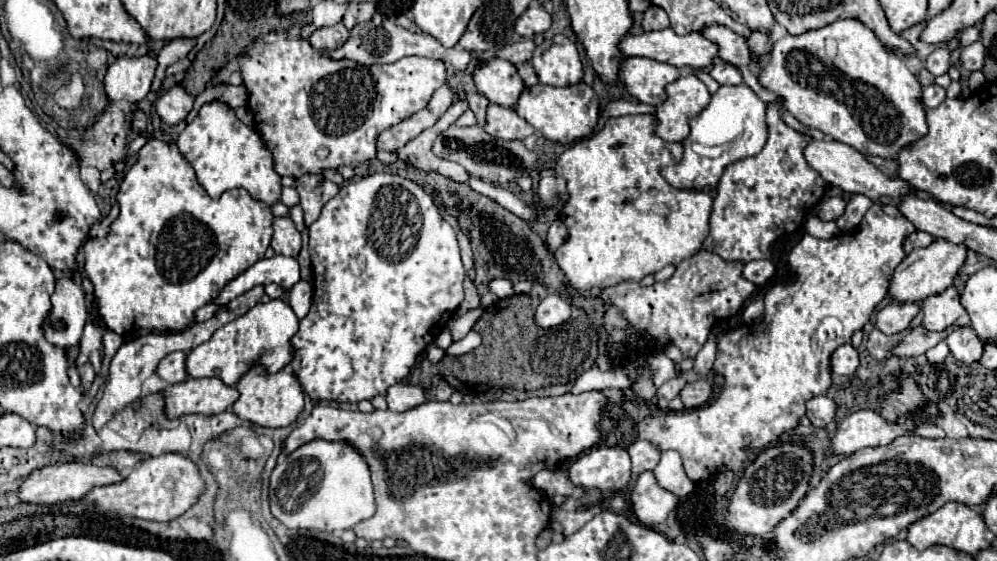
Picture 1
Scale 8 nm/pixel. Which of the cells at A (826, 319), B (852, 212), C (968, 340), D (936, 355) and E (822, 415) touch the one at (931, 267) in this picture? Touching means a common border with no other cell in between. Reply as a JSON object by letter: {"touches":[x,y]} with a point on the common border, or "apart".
{"A":{"touches":[893,273]},"B":"apart","C":"apart","D":"apart","E":"apart"}

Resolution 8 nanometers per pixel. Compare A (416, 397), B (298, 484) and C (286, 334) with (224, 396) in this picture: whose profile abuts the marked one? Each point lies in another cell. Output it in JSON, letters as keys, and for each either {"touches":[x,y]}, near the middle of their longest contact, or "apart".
{"A":"apart","B":"apart","C":{"touches":[214,377]}}

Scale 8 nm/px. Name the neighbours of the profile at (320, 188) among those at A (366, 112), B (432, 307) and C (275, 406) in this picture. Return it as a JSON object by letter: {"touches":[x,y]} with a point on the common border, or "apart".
{"A":{"touches":[308,173]},"B":{"touches":[323,207]},"C":"apart"}

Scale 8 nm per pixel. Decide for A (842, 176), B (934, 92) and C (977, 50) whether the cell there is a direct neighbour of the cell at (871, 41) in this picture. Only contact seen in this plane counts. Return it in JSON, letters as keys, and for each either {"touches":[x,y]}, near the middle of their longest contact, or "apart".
{"A":{"touches":[846,143]},"B":{"touches":[919,99]},"C":"apart"}

